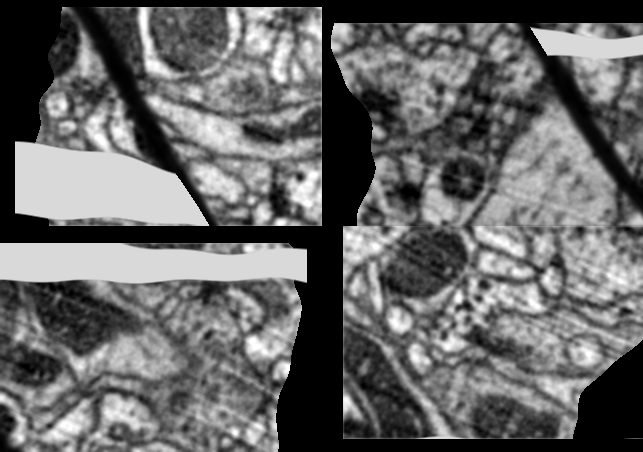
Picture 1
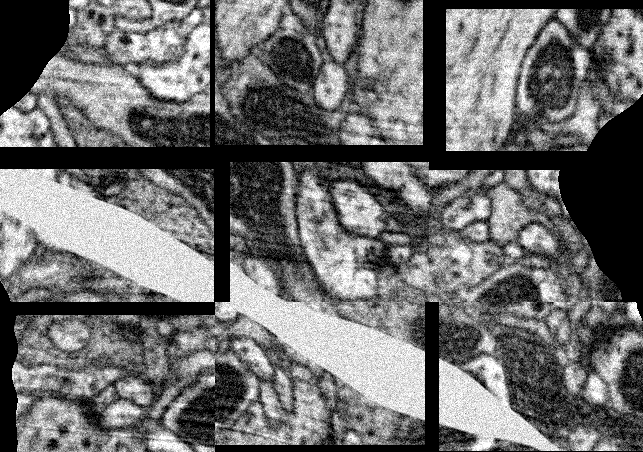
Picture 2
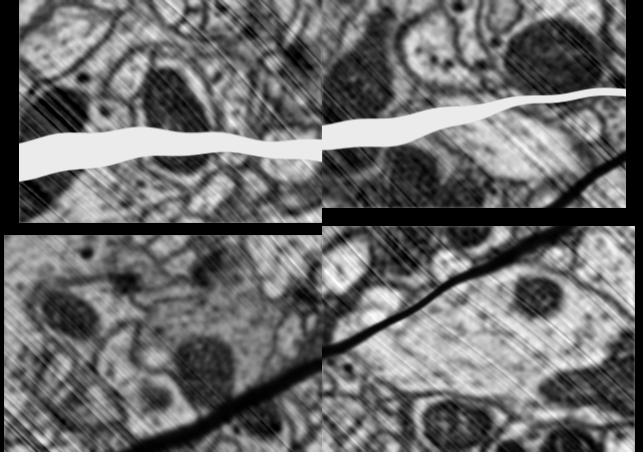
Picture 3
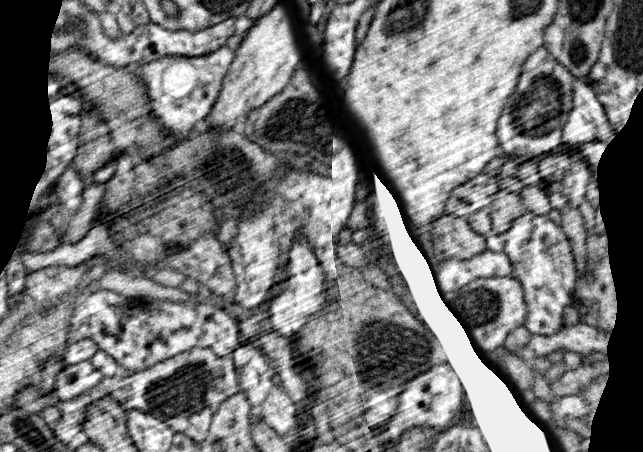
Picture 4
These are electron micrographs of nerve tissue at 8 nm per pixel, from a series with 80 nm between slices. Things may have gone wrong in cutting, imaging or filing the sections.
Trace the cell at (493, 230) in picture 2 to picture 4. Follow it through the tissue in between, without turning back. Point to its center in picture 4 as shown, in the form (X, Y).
(507, 204)

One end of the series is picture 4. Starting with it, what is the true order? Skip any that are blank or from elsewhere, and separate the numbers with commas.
4, 3, 2, 1

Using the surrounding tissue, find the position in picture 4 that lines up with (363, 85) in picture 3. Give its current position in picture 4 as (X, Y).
(221, 162)

